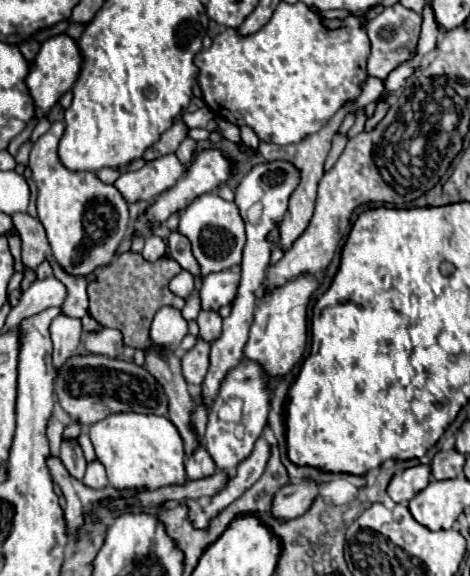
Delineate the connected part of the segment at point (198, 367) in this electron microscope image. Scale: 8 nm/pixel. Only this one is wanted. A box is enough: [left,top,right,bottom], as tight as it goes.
[181,338,209,386]

